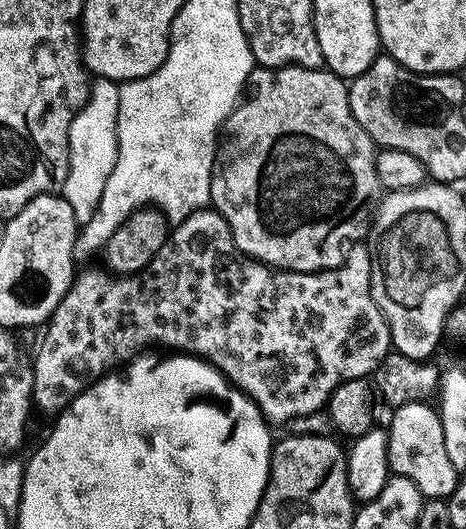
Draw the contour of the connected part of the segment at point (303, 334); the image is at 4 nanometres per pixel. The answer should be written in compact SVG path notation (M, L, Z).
M213 207L197 209L192 215L188 215L183 221L177 222L169 230L166 242L162 250L146 264L146 268L133 275L115 275L113 272L102 269L86 269L75 276L70 289L64 295L64 299L56 307L56 311L45 326L46 338L38 349L38 354L32 357L34 367L34 400L46 413L57 415L63 409L67 409L85 389L101 381L108 373L113 373L119 367L135 360L139 355L150 351L153 345L163 345L166 351L173 351L178 355L201 357L209 365L220 370L230 384L235 385L240 392L251 397L258 405L267 422L294 421L297 417L306 417L317 409L327 408L330 396L345 381L361 381L369 378L381 366L382 360L392 351L390 344L390 325L386 317L380 311L380 307L374 301L370 290L370 280L374 274L374 258L369 248L359 243L351 247L346 256L346 261L338 269L325 269L319 273L293 273L287 269L272 269L263 261L257 261L246 253L241 253L236 247L232 231L228 227L218 210Z

